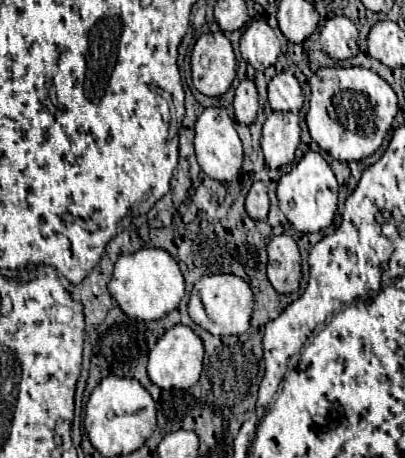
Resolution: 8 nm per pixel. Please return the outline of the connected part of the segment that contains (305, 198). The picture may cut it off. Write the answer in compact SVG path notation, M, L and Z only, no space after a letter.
M316 151L304 153L302 159L288 173L280 177L276 193L280 201L280 211L300 233L322 231L334 219L336 201L338 201L338 183L330 165Z

